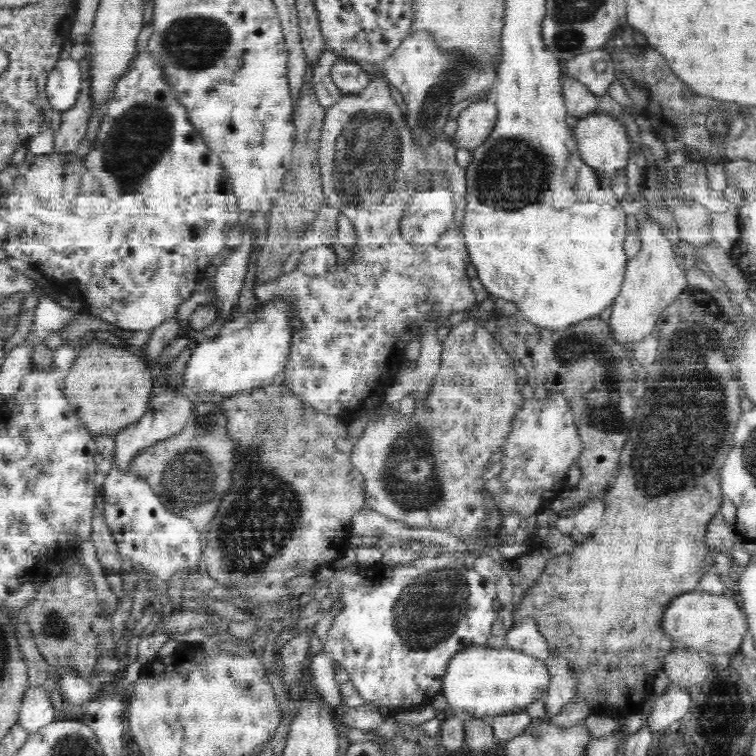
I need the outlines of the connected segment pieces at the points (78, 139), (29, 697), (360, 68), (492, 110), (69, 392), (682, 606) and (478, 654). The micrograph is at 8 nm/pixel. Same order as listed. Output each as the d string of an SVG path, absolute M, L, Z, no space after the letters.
M85 58L81 61L83 67L83 79L86 86L81 90L81 95L76 104L61 116L61 127L55 133L54 155L74 155L78 146L86 137L88 119L90 118L90 101L88 101L88 74Z
M30 688L27 694L24 694L17 726L24 729L30 736L52 722L55 722L55 709L51 704L50 696Z
M345 60L338 61L332 67L331 75L342 94L350 95L360 94L374 80L364 65Z
M492 98L472 103L459 114L458 130L452 139L460 148L477 149L494 130L498 115L497 104Z
M94 338L77 350L63 380L62 392L72 408L72 413L82 419L92 436L122 429L140 421L147 411L154 388L154 374L148 358L128 350L116 348L108 342Z
M697 589L681 593L671 602L664 613L663 627L678 646L693 646L698 651L706 651L714 656L739 652L742 640L748 634L749 622L737 596Z
M508 646L470 647L460 651L449 662L445 676L442 692L450 707L457 713L480 719L525 711L530 704L543 701L552 684L546 661Z

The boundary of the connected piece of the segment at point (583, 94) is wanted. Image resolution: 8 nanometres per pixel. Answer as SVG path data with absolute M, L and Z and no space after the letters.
M564 75L561 78L561 89L568 114L586 116L597 111L599 96L590 92L588 87L576 78Z

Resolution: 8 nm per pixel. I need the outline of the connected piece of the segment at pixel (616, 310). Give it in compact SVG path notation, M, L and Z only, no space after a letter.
M640 220L639 232L643 241L642 250L629 260L624 284L611 304L612 312L607 320L612 341L622 346L647 338L668 302L672 302L688 285L685 272L680 270L674 259L671 242L663 236L659 226L652 220Z

